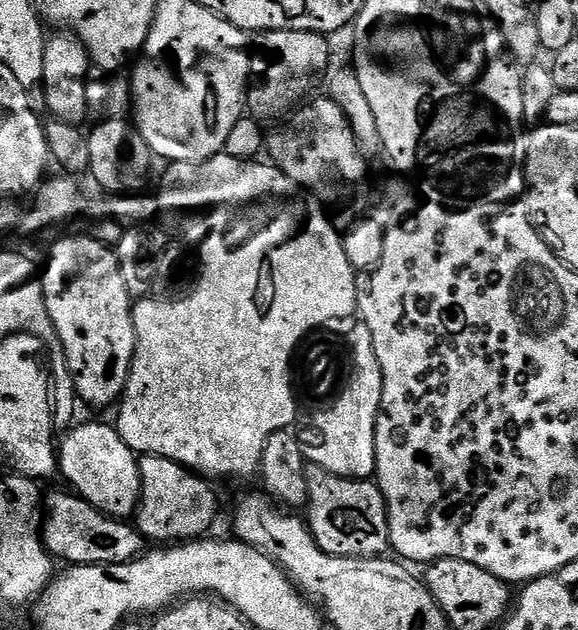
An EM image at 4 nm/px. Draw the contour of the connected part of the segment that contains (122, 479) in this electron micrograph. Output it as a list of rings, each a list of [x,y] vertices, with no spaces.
[[[83,424],[72,427],[57,448],[58,471],[72,484],[82,500],[88,500],[97,511],[116,520],[126,521],[136,515],[143,494],[140,457],[119,436],[118,427],[107,424]]]

